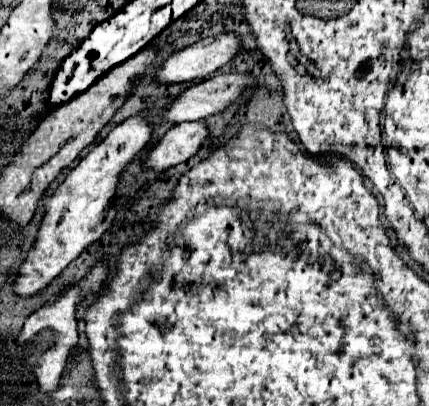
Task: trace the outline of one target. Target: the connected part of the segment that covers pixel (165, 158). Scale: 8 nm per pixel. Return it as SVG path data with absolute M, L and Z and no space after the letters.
M206 120L180 122L174 128L170 128L164 134L164 138L150 150L146 166L162 172L176 164L188 162L192 156L196 156L196 152L202 148L202 144L208 138L210 138L210 128Z

